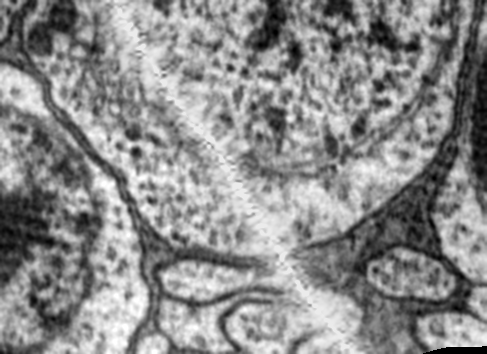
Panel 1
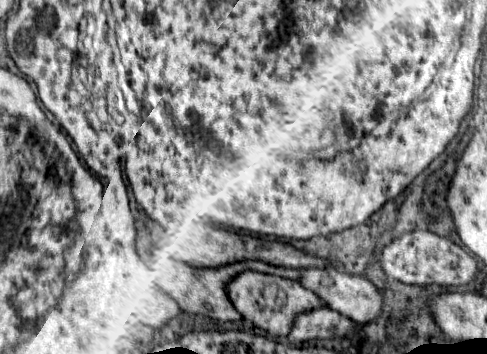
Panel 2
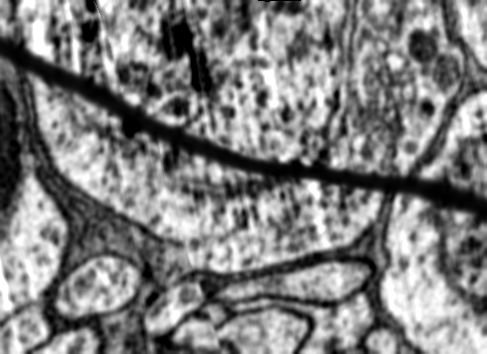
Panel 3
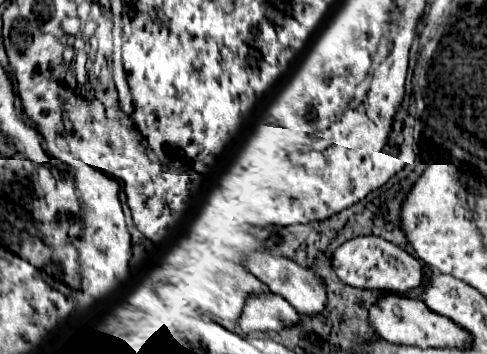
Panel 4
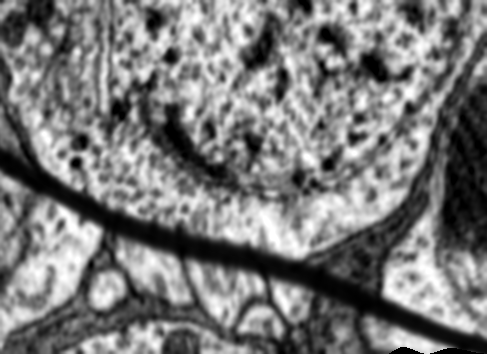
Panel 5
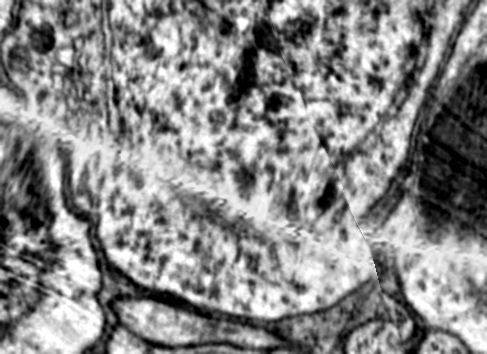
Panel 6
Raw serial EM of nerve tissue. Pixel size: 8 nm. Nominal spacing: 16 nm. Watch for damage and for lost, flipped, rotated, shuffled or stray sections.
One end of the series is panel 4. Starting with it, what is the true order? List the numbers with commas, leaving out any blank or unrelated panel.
4, 3, 6, 2, 1, 5

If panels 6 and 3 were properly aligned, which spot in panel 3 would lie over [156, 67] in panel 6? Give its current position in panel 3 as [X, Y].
[291, 64]

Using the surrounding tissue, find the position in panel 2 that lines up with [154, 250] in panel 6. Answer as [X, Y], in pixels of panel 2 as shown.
[171, 191]

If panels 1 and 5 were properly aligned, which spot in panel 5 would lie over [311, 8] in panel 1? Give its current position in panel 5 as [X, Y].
[303, 34]

